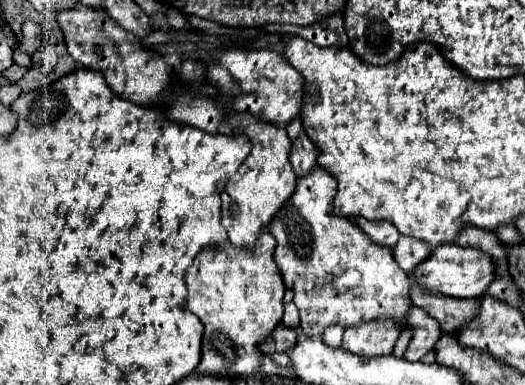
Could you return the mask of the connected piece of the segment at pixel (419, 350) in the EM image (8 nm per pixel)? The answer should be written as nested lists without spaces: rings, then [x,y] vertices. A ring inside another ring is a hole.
[[[417,306],[411,308],[409,322],[415,328],[415,332],[413,332],[411,344],[405,352],[405,358],[415,362],[415,360],[421,360],[429,350],[435,348],[443,330],[441,330],[441,324],[437,320],[427,316],[427,312],[423,312],[423,308],[417,308]]]

